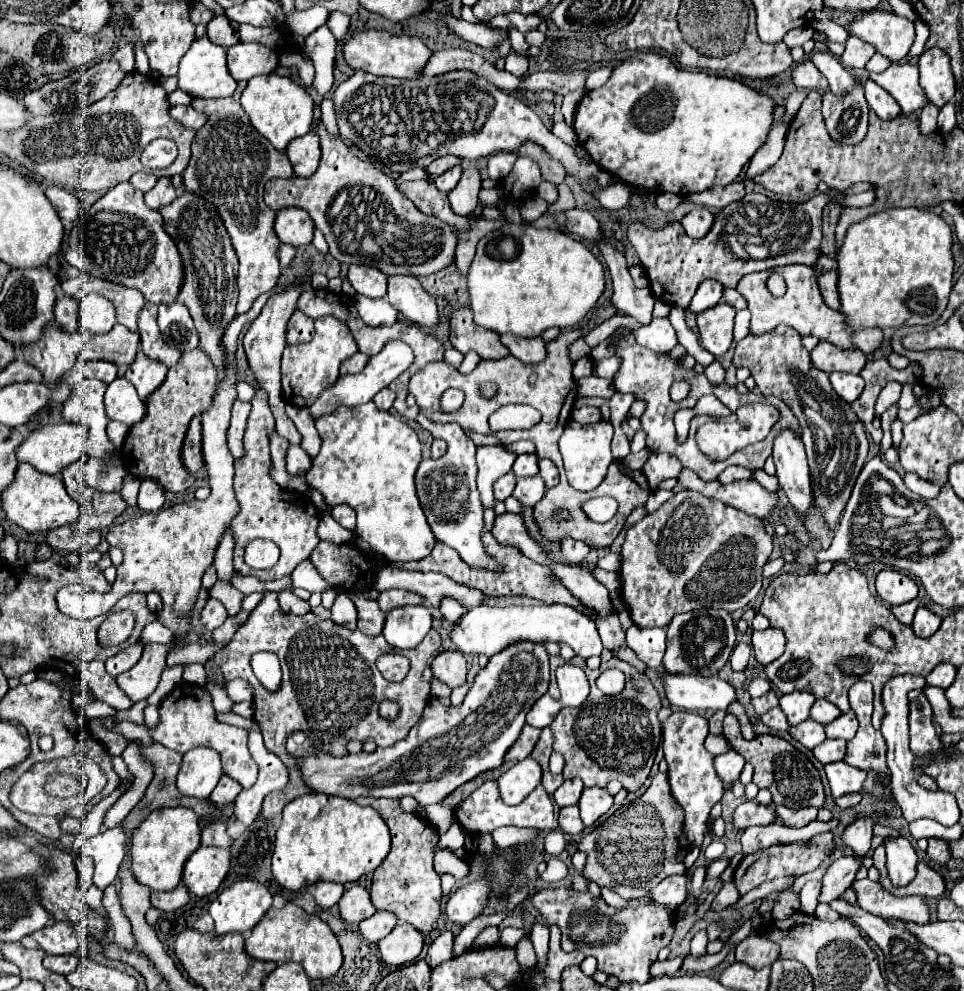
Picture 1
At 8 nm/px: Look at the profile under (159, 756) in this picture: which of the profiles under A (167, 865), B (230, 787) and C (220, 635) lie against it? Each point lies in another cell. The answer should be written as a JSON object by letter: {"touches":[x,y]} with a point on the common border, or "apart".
{"A":{"touches":[166,807]},"B":{"touches":[214,803]},"C":"apart"}

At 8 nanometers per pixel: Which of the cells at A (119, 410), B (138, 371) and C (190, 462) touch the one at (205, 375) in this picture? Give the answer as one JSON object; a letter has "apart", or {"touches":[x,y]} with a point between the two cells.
{"A":{"touches":[143,415]},"B":{"touches":[159,385]},"C":{"touches":[182,446]}}

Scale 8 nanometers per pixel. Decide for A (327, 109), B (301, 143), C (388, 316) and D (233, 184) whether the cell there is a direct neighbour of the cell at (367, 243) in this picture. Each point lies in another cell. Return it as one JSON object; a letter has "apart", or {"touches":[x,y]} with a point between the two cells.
{"A":{"touches":[327,130]},"B":{"touches":[319,161]},"C":"apart","D":{"touches":[264,190]}}

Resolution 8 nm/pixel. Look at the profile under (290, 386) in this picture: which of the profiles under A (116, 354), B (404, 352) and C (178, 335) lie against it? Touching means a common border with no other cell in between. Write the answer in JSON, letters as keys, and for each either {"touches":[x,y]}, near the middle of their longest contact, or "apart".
{"A":"apart","B":{"touches":[323,391]},"C":"apart"}

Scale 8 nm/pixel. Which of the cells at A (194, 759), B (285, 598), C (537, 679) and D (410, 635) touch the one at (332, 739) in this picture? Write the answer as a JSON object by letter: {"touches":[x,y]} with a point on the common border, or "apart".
{"A":"apart","B":{"touches":[286,612]},"C":{"touches":[299,769]},"D":{"touches":[422,640]}}

